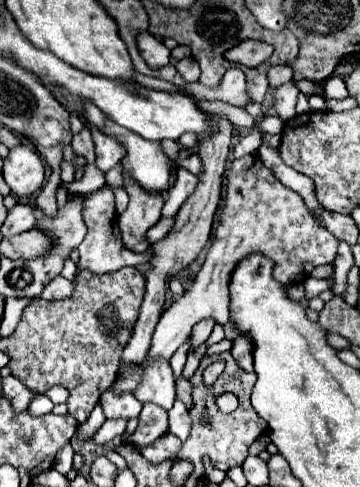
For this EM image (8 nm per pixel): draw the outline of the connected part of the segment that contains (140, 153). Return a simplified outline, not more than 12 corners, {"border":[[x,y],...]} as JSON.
{"border":[[95,106],[85,118],[125,144],[123,168],[149,192],[167,192],[175,162],[159,142],[115,126]]}

